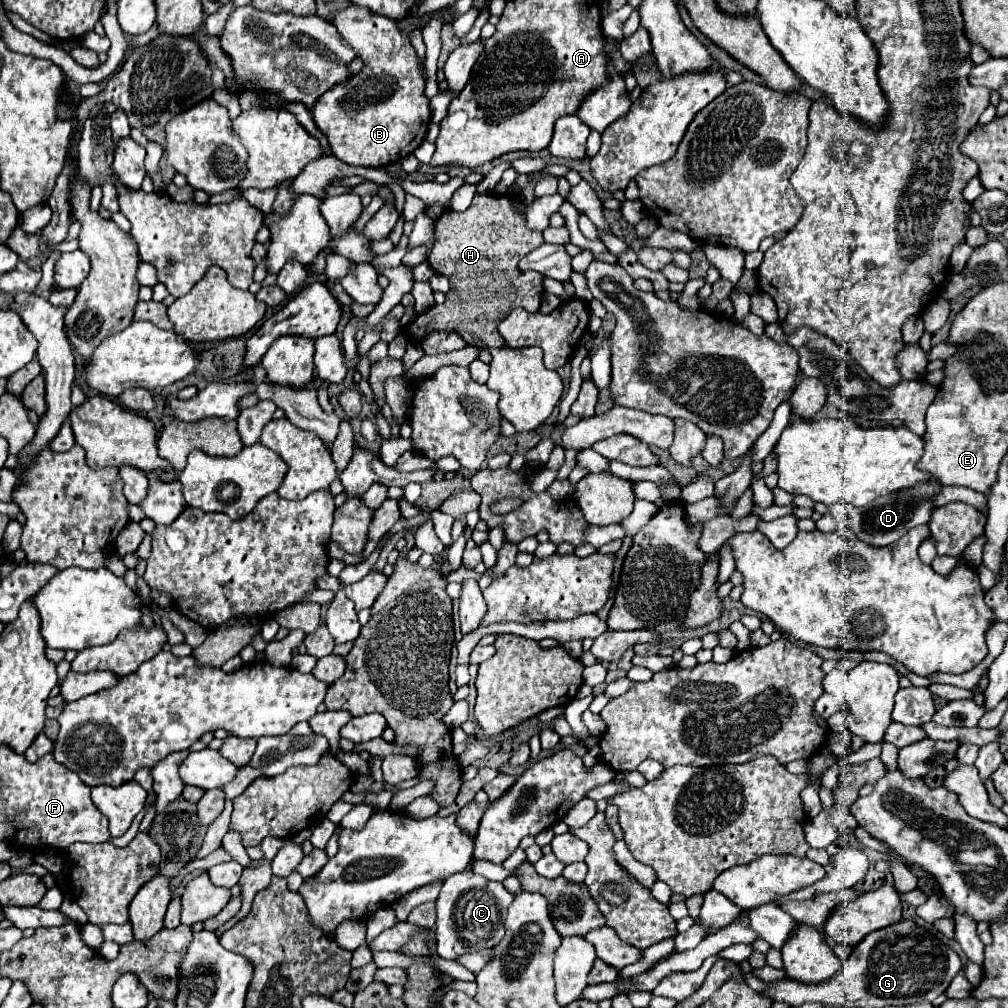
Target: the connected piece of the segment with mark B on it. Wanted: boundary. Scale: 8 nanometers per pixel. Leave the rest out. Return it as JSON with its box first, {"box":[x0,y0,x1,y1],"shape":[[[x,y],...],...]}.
{"box":[313,6,431,168],"shape":[[[349,6],[333,16],[333,24],[339,30],[339,34],[357,52],[357,58],[363,60],[363,70],[353,74],[345,84],[341,86],[335,84],[323,96],[319,96],[319,100],[313,106],[313,120],[317,128],[329,138],[333,154],[351,166],[381,168],[399,162],[425,140],[427,126],[431,120],[431,108],[429,108],[429,98],[425,96],[425,78],[423,78],[421,60],[415,48],[411,46],[407,32],[403,32],[395,20],[373,14],[367,8]]]}

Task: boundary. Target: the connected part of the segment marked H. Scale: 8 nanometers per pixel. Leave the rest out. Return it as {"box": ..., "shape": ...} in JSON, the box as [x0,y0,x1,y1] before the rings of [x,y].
{"box":[405,192,545,348],"shape":[[[493,192],[475,194],[465,212],[449,208],[435,220],[435,244],[427,262],[435,272],[449,276],[451,290],[447,292],[447,302],[418,314],[405,328],[411,339],[420,341],[434,331],[469,332],[487,348],[503,348],[503,336],[497,330],[499,322],[519,306],[529,312],[539,310],[545,276],[535,270],[521,274],[517,264],[543,244],[543,236],[525,228],[525,218],[515,210],[513,198],[511,194]]]}

